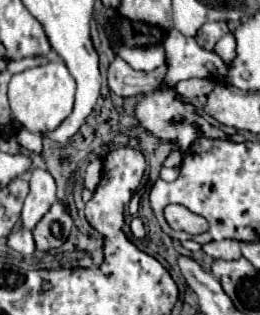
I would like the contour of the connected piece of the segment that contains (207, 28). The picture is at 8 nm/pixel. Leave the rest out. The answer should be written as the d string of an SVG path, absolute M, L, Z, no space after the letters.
M215 21L215 23L205 23L205 25L197 31L195 39L197 39L197 43L199 43L203 49L213 49L213 45L217 43L217 39L221 39L221 37L227 35L227 33L229 33L227 23L225 23L225 21Z

